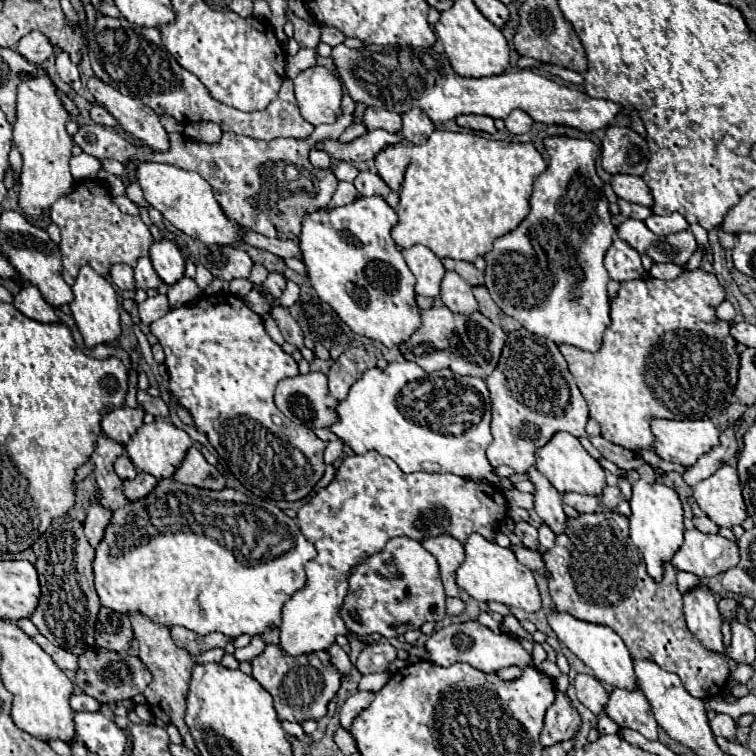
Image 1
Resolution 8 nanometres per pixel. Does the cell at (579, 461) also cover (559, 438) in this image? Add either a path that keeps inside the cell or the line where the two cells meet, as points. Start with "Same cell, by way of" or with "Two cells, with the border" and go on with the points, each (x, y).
Same cell, by way of (567, 451)

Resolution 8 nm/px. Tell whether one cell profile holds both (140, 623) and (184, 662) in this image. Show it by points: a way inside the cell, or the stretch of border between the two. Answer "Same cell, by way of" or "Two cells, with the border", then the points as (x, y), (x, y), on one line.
Same cell, by way of (165, 661)

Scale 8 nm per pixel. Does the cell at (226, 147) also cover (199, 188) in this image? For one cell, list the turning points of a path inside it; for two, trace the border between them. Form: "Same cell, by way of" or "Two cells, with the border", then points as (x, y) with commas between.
Two cells, with the border (152, 161), (175, 165), (180, 169), (199, 173), (212, 186), (214, 197), (218, 201), (218, 205), (224, 210), (224, 213), (240, 225)

